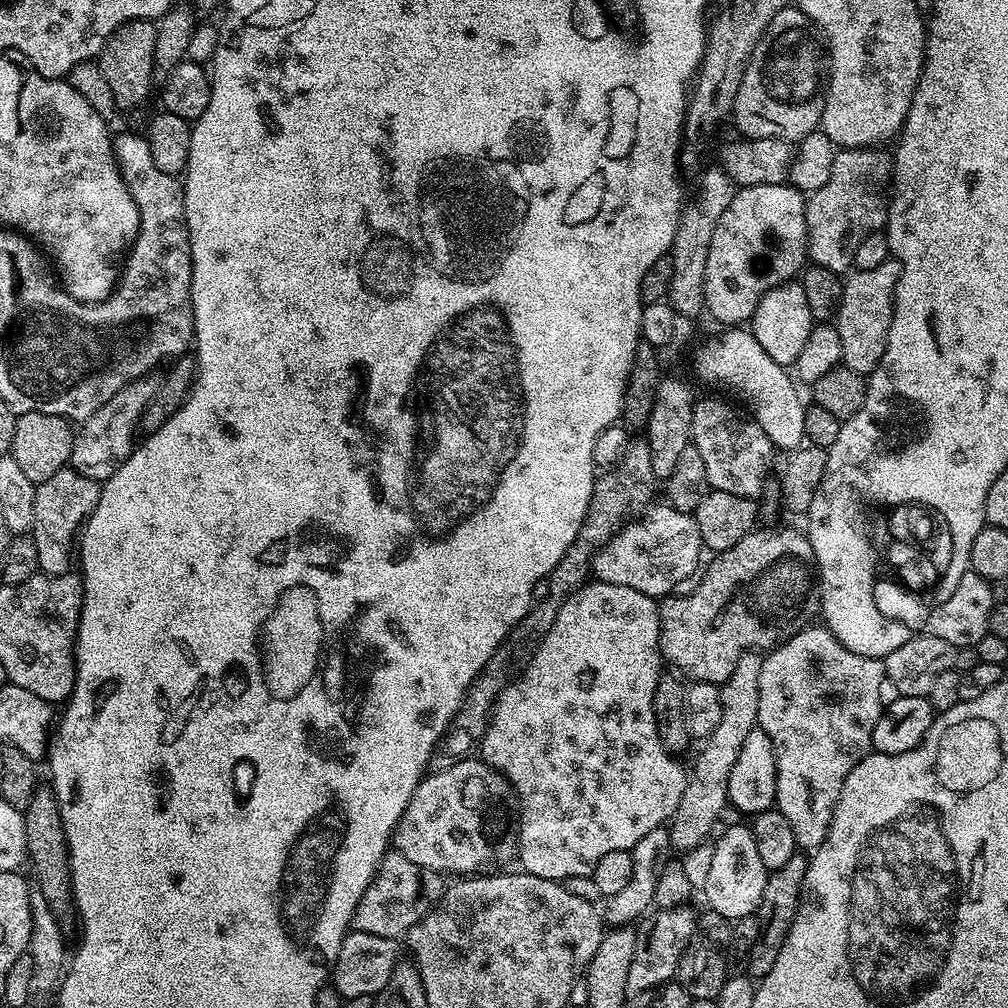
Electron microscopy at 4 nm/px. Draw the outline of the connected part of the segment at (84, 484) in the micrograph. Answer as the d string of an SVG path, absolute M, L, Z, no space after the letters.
M71 466L58 470L36 485L30 535L34 546L38 546L38 569L43 575L61 576L73 571L78 537L84 521L94 510L94 506L98 506L101 487L101 481L86 478L75 472Z

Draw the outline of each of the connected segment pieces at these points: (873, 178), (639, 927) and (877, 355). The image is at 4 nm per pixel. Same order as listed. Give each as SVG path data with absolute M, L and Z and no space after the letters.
M880 146L839 149L826 184L807 197L804 213L808 230L808 260L815 267L847 273L854 265L854 254L858 254L862 238L881 231L887 225L894 160L884 151Z
M685 906L682 908L661 908L649 911L635 925L636 941L634 942L634 959L630 961L630 974L626 977L626 990L630 994L648 994L653 990L659 989L661 986L669 983L675 977L682 954L686 950L686 946L690 942L690 934L694 934L696 922L698 919L697 913L691 912L691 907Z
M889 258L882 262L882 266L874 266L874 270L853 271L844 280L840 307L836 309L834 317L838 338L842 338L842 364L865 378L871 376L872 371L880 365L888 345L901 267L894 258Z

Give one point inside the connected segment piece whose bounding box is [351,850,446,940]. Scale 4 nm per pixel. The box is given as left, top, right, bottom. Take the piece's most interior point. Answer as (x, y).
(398, 897)

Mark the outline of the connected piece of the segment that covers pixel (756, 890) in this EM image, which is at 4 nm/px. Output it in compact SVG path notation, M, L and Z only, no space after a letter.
M733 823L724 833L721 831L715 837L710 874L707 875L706 886L702 891L702 896L708 899L707 907L722 914L730 922L739 922L755 913L760 907L762 890L766 890L768 881L768 871L766 866L762 866L762 857L758 855L752 829L747 823L740 823Z

